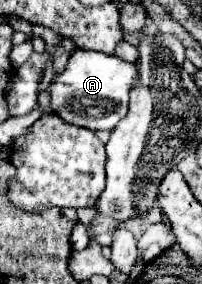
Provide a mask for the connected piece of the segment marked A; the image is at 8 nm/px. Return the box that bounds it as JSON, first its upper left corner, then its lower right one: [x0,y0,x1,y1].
[51,49,137,131]

